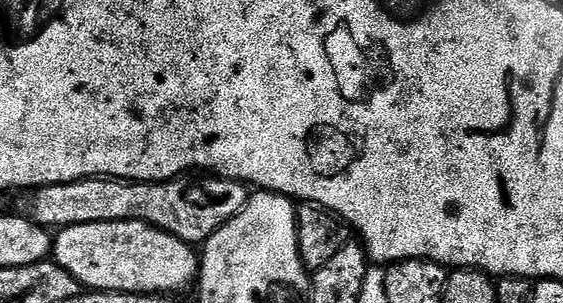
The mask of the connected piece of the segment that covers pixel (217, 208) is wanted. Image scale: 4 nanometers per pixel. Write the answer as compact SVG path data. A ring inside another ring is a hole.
M183 175L173 181L120 181L113 177L87 177L85 181L73 181L63 185L43 185L29 194L25 216L37 225L45 225L57 231L68 225L104 223L105 221L142 221L154 225L182 241L204 243L228 219L235 217L244 207L248 196L247 186L241 181L213 175Z

